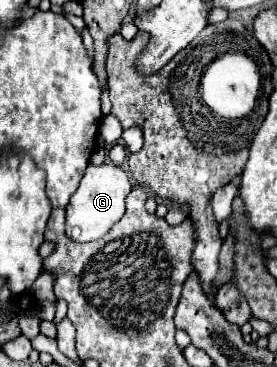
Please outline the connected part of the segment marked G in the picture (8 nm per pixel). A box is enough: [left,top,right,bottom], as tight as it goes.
[66,162,130,242]

